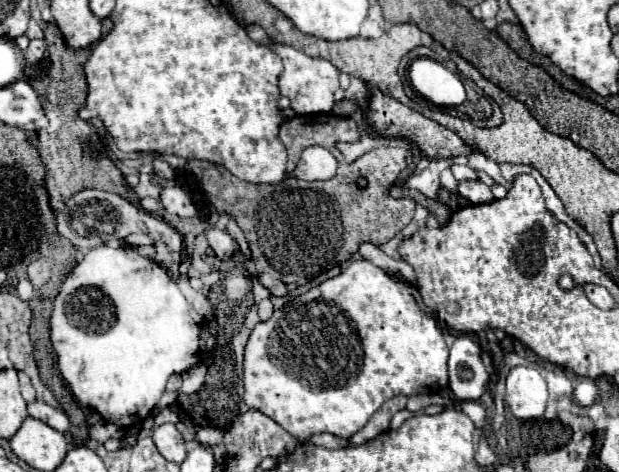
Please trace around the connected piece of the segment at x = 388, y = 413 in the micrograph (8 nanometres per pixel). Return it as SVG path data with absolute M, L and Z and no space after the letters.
M396 395L394 399L388 399L386 403L382 403L382 407L370 417L370 421L368 421L358 433L354 433L354 435L348 439L348 445L350 445L350 447L362 445L362 443L374 439L376 435L388 431L388 429L390 429L390 419L394 417L396 411L400 411L400 409L406 407L406 401L408 401L406 395Z

